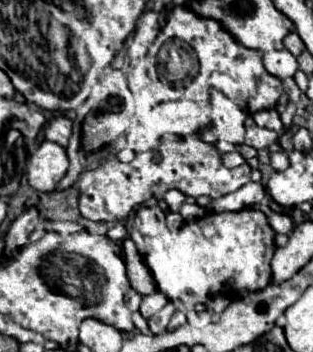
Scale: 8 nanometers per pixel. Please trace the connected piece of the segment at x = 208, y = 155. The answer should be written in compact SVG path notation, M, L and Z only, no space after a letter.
M163 141L155 151L139 153L131 163L121 163L115 157L105 159L97 169L93 169L93 177L95 183L79 195L79 213L87 221L109 223L125 221L133 209L143 205L149 197L163 195L167 189L177 189L193 199L201 195L217 199L221 195L233 193L251 181L251 167L243 163L235 169L227 169L221 163L215 145L203 141L193 141L189 145L181 141Z

